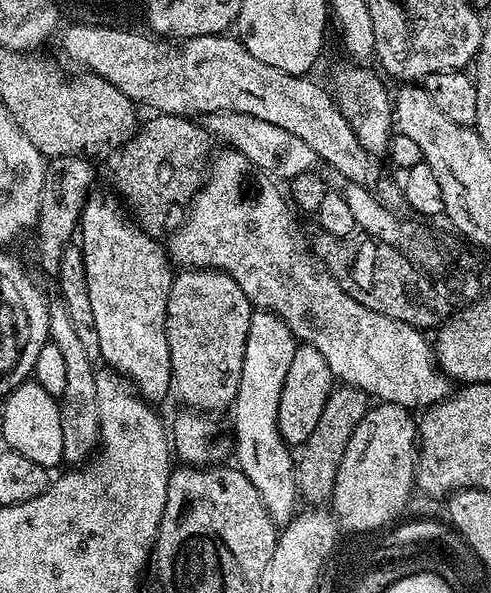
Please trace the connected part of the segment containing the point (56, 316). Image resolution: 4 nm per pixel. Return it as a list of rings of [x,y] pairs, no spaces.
[[[61,302],[50,306],[50,339],[60,349],[67,364],[64,394],[60,398],[60,430],[64,430],[63,461],[70,466],[78,466],[91,459],[92,453],[99,447],[98,427],[100,426],[100,410],[96,406],[96,371],[95,361],[88,358],[88,353],[72,327],[72,320]]]

